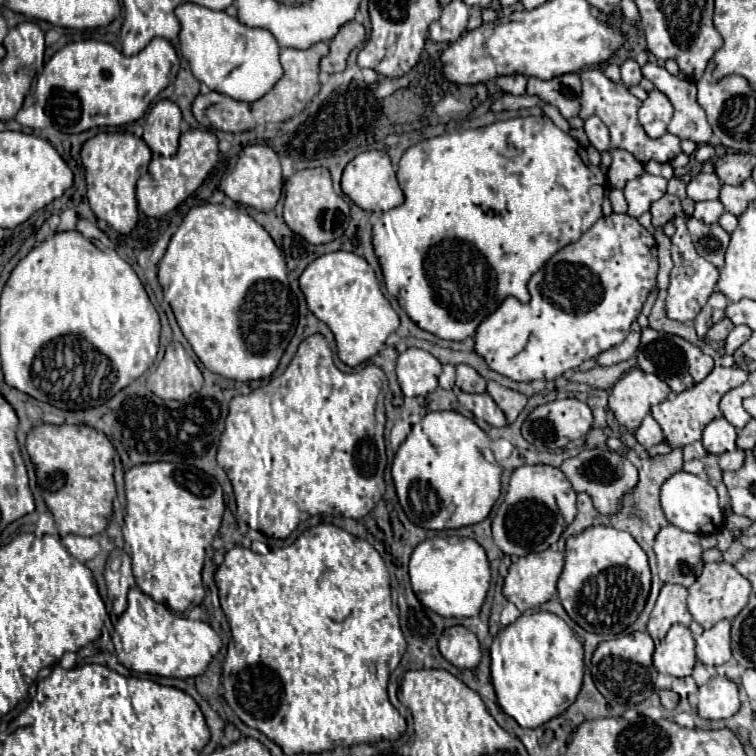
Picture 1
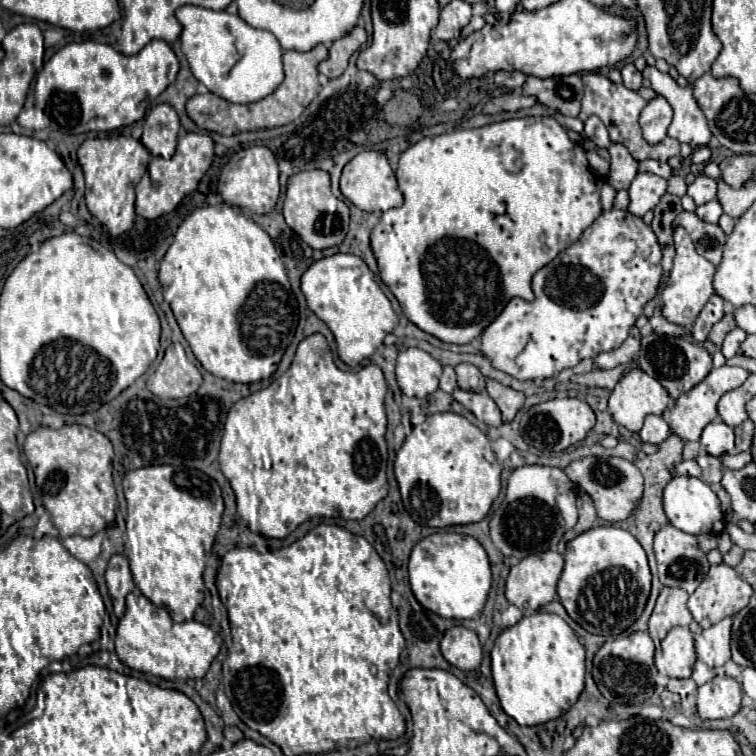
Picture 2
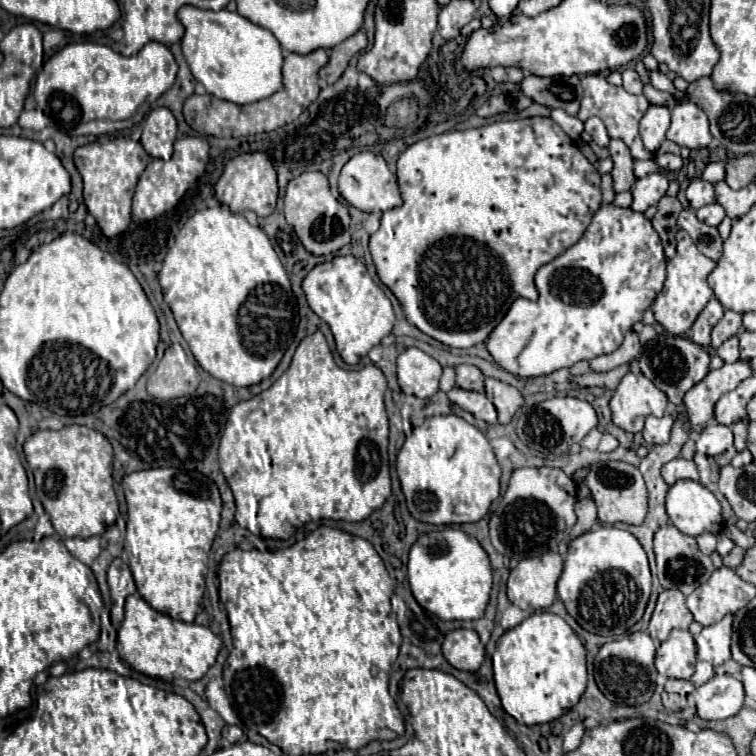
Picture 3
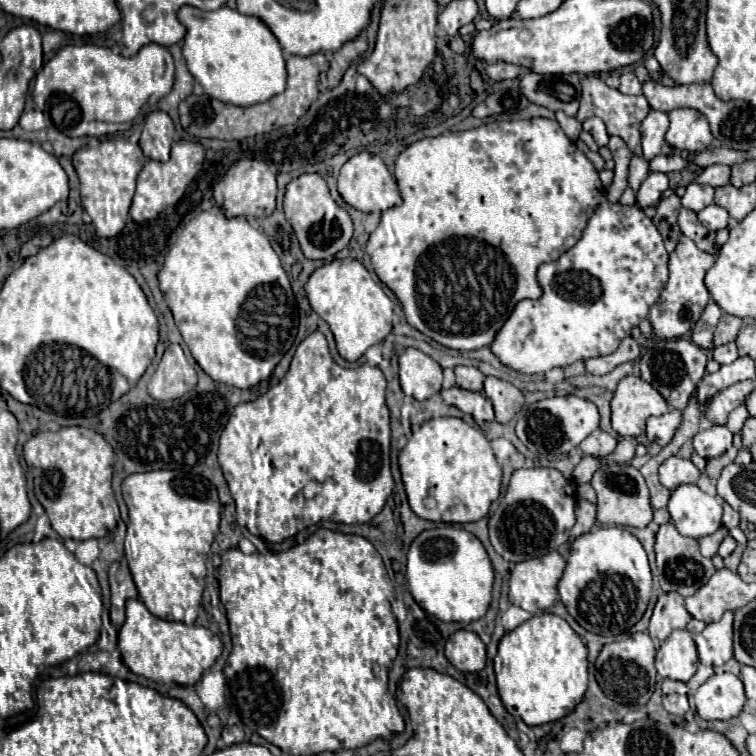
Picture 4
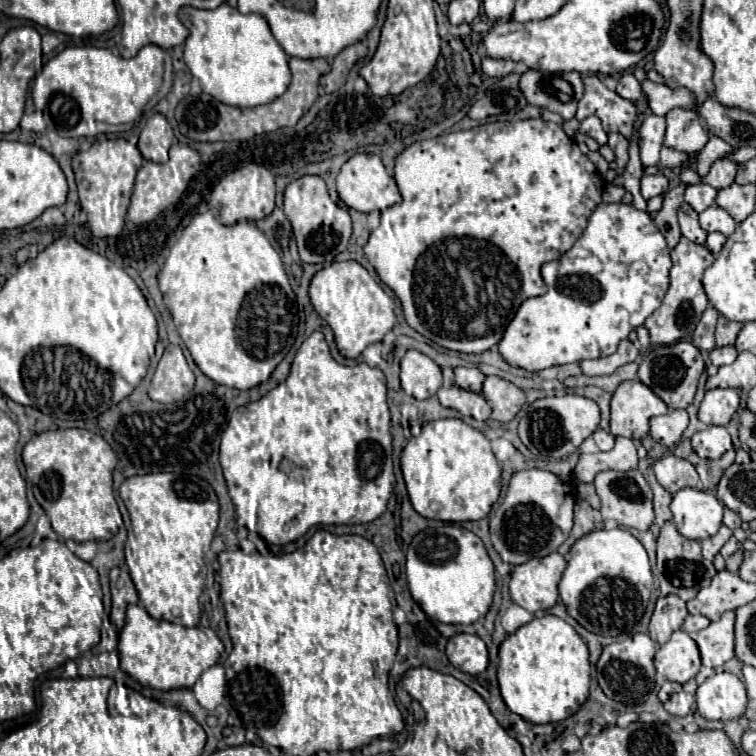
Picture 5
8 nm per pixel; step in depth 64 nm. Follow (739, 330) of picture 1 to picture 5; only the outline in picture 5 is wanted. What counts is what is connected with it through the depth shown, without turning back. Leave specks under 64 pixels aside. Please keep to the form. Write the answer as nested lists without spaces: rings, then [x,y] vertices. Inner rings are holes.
[[[722,346],[722,348],[714,348],[710,352],[710,362],[714,366],[724,366],[724,364],[732,364],[736,360],[738,352],[734,346]]]

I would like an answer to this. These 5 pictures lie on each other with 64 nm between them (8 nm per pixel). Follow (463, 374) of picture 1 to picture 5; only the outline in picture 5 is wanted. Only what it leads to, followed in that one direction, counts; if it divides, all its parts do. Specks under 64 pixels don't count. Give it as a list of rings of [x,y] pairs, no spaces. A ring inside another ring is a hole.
[[[476,366],[454,368],[454,374],[456,374],[456,386],[470,390],[470,392],[482,392],[482,382],[484,382],[486,376]]]

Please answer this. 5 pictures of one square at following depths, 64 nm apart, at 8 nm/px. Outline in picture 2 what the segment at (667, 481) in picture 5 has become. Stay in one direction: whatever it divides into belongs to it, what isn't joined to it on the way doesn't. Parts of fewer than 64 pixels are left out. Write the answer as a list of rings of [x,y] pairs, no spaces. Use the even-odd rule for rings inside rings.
[[[682,460],[680,464],[674,466],[674,476],[676,474],[686,474],[686,476],[696,476],[698,478],[702,474],[702,470],[700,470],[696,460]]]

